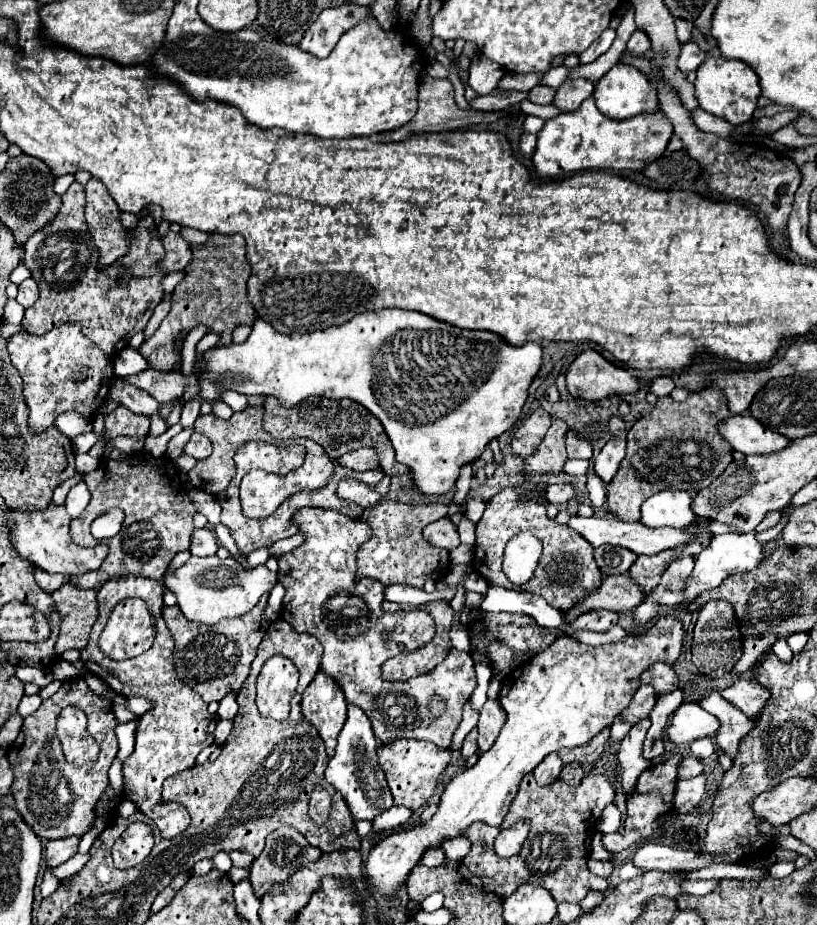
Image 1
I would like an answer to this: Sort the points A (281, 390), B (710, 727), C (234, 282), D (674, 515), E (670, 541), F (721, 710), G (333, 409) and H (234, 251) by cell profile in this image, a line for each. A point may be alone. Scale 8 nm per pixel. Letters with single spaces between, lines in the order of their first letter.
A
B
C H
D
E
F
G

